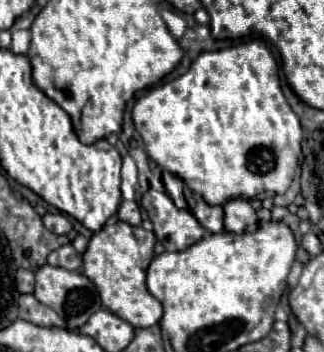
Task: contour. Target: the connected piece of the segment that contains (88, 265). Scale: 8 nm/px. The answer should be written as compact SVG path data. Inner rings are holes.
M109 222L89 238L87 250L83 252L83 274L99 290L103 306L133 324L135 328L149 328L159 322L163 308L159 300L151 298L145 286L145 270L153 258L155 234L141 226L127 226L125 222Z

